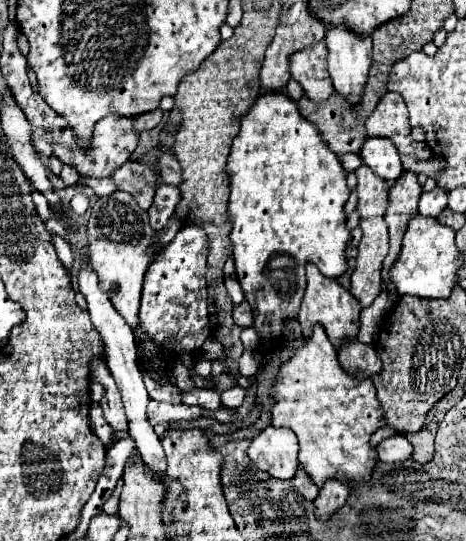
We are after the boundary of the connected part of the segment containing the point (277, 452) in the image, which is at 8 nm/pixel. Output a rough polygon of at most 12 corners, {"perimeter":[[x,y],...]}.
{"perimeter":[[267,426],[249,446],[251,462],[273,478],[299,468],[297,438]]}

